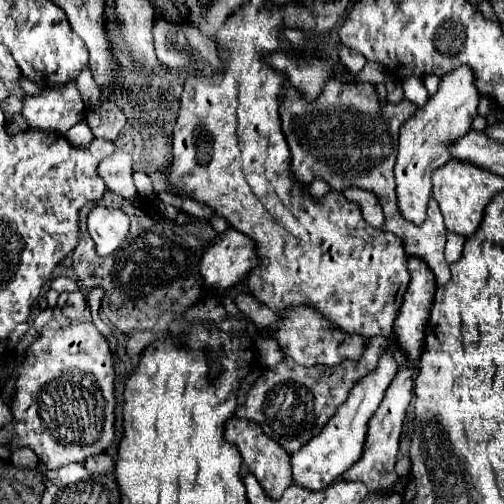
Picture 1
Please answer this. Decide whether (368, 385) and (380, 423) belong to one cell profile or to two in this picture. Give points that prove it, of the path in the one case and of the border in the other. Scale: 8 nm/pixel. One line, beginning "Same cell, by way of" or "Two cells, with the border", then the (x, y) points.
Two cells, with the border (350, 469), (364, 454), (364, 445), (370, 419), (376, 414), (380, 403), (384, 400), (384, 395), (392, 379), (396, 376), (399, 366)

